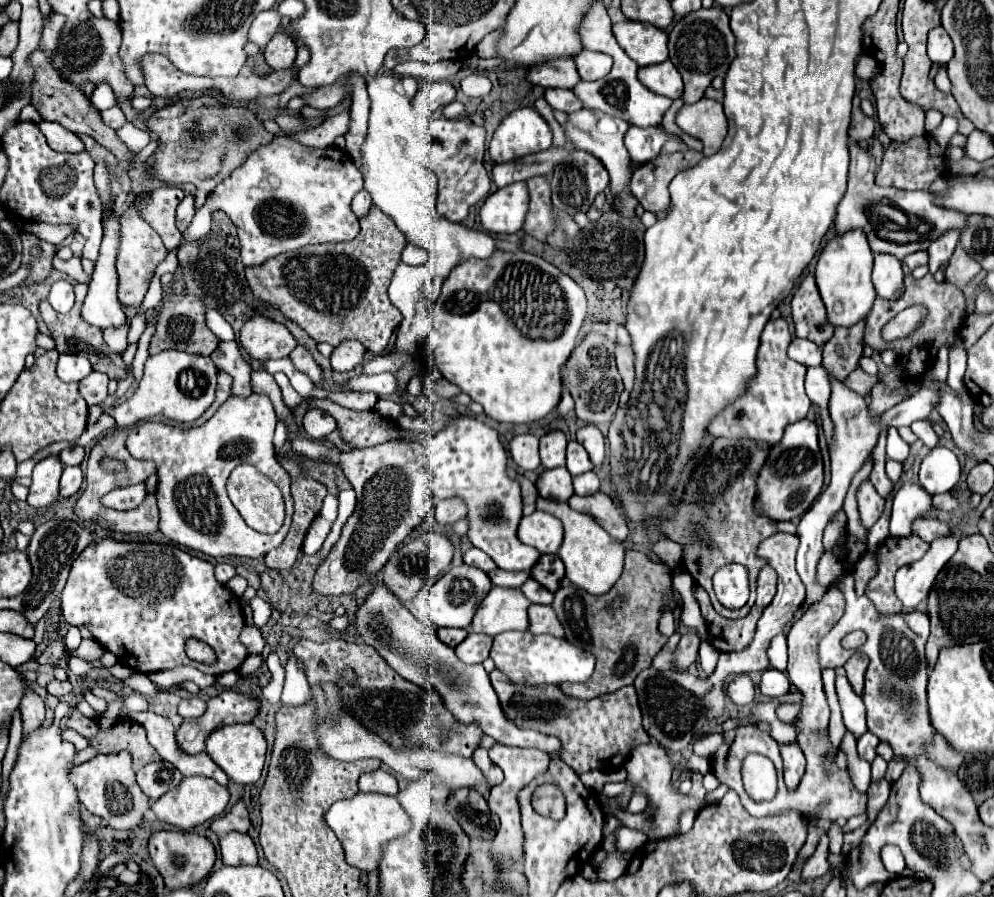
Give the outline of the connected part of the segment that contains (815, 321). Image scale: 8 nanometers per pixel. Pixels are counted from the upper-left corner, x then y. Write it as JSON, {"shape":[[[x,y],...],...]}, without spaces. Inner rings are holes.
{"shape":[[[812,272],[802,278],[790,306],[798,338],[808,338],[818,346],[824,346],[834,336],[834,326],[826,320],[826,308],[822,304]]]}

